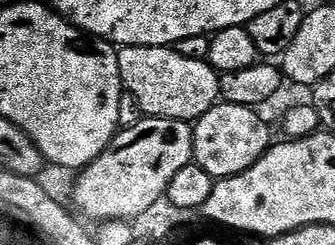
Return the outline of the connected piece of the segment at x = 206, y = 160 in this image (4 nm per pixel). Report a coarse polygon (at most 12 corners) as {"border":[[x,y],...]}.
{"border":[[216,103],[192,126],[192,157],[214,180],[273,145],[253,107]]}

